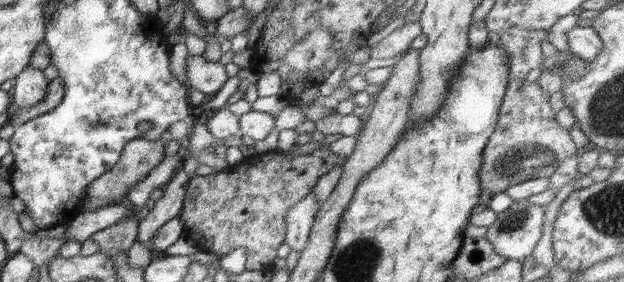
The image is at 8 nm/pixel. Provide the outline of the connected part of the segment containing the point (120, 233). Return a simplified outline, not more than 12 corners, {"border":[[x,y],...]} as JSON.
{"border":[[125,196],[113,205],[128,218],[92,234],[100,252],[129,250],[138,235],[135,204]]}

